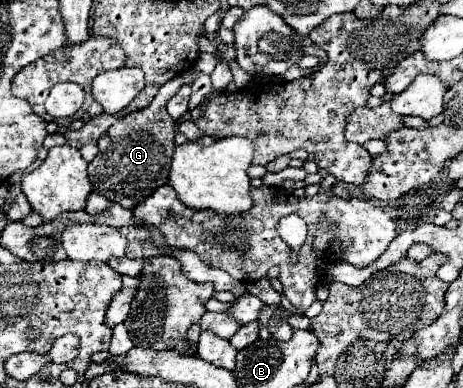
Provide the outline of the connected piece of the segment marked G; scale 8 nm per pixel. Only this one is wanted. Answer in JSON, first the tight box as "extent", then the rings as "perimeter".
{"extent":[88,75,192,209],"perimeter":[[[178,75],[170,79],[164,87],[160,87],[148,107],[128,113],[98,139],[98,155],[88,165],[92,191],[102,193],[102,197],[112,203],[120,203],[124,209],[134,209],[134,205],[140,205],[150,193],[154,193],[154,189],[166,185],[176,135],[176,123],[168,115],[166,103],[184,83],[192,83],[192,77]]]}

